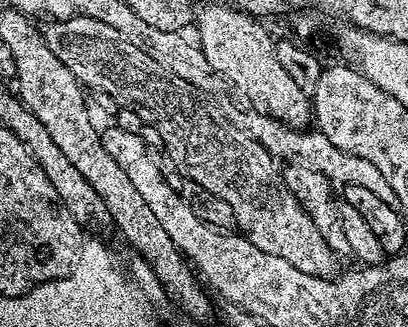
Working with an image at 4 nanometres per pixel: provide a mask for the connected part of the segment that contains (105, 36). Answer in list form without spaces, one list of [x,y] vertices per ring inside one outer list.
[[[69,17],[63,21],[51,20],[47,25],[50,26],[42,29],[42,38],[44,43],[48,43],[52,55],[56,55],[56,59],[60,59],[60,63],[64,63],[64,67],[68,67],[68,71],[72,71],[72,75],[76,75],[78,82],[87,90],[94,89],[95,94],[108,95],[118,109],[132,111],[141,124],[143,121],[151,125],[155,135],[166,144],[166,153],[178,168],[175,170],[193,181],[201,192],[216,195],[216,199],[224,199],[224,203],[232,207],[237,232],[260,247],[260,251],[268,251],[268,255],[277,255],[279,259],[292,263],[292,267],[304,271],[304,275],[327,279],[339,276],[339,254],[324,243],[324,235],[320,235],[316,223],[312,223],[296,195],[288,191],[279,162],[264,147],[260,147],[256,139],[232,127],[232,123],[228,123],[217,108],[200,91],[196,91],[196,87],[192,87],[192,83],[184,83],[184,79],[172,75],[168,67],[160,67],[156,59],[144,55],[136,43],[124,39],[120,31],[108,27],[108,23],[100,23],[100,19]]]

